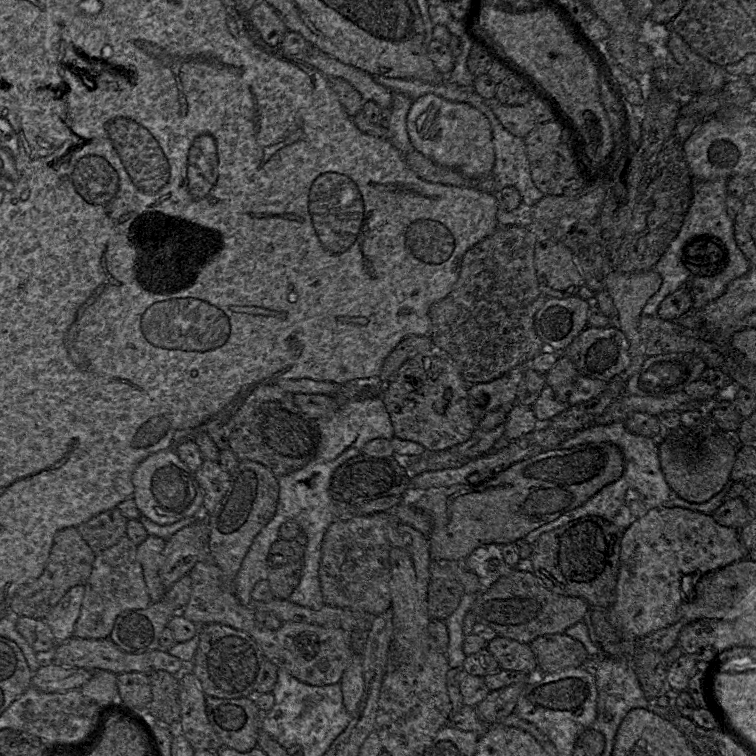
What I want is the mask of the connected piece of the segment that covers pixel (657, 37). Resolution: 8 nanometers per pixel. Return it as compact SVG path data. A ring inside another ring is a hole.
M651 17L638 23L637 39L649 48L654 58L654 69L662 66L677 66L667 46L671 30L671 23L656 23Z

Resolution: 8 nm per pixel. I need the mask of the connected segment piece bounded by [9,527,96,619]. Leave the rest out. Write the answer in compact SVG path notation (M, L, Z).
M76 527L59 530L54 536L43 573L16 591L9 607L10 615L45 619L68 590L77 585L85 585L92 572L95 556L96 554L81 537Z

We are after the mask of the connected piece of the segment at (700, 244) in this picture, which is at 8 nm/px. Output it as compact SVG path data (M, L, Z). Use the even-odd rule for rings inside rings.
M694 237L683 248L682 261L685 267L697 276L714 276L728 262L728 249L716 237Z

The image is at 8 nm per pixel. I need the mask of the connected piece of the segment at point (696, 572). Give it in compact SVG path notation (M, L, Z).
M658 507L649 510L623 531L620 545L616 599L608 609L609 621L630 639L642 639L680 621L683 601L695 597L698 583L706 574L747 557L738 529L720 525L712 514L680 507Z

